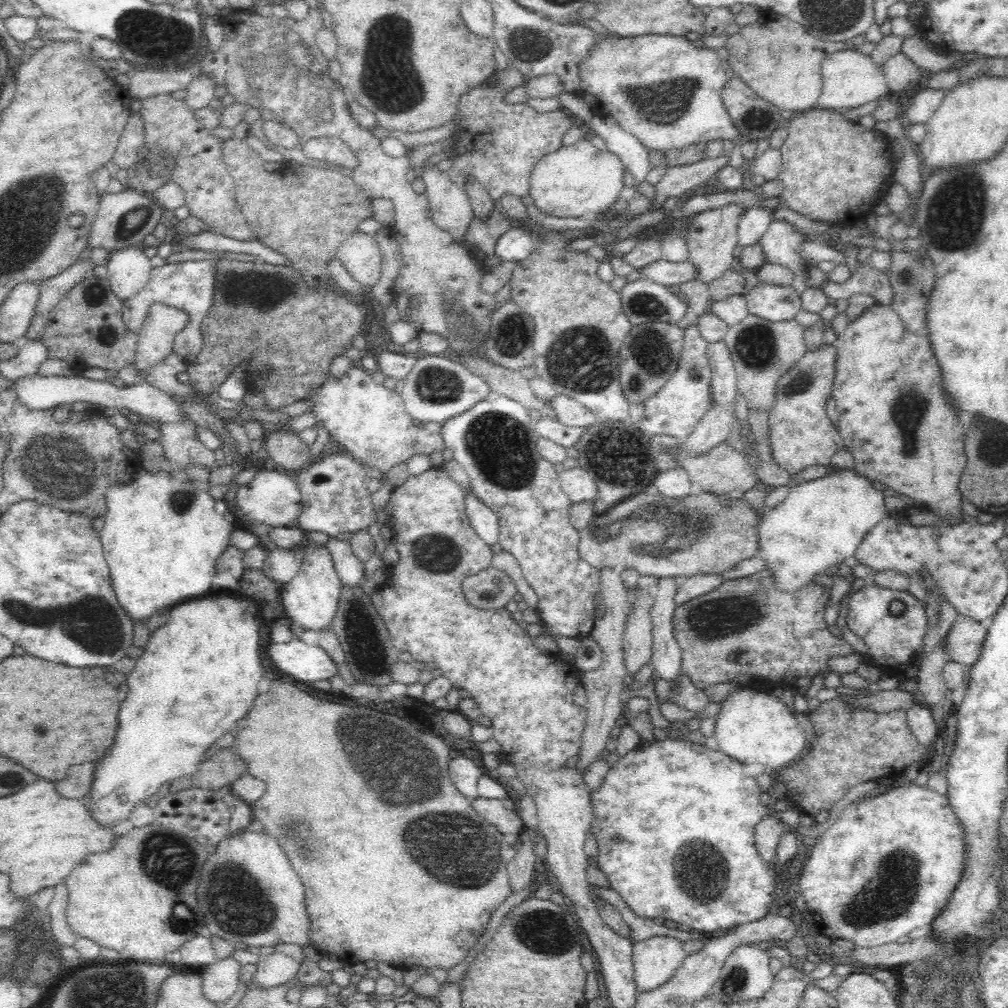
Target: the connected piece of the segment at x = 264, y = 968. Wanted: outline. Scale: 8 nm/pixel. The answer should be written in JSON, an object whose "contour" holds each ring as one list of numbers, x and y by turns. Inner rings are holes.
{"contour":[[277,951,268,954,268,956,260,957,257,964,258,970,256,970,252,980,256,985,254,988,258,989,260,987,273,988,285,984,291,980,290,978,295,978,300,968,300,962]]}

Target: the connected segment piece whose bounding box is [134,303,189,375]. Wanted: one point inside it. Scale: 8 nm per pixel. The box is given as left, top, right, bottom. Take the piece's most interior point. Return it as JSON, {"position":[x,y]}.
{"position":[154,344]}

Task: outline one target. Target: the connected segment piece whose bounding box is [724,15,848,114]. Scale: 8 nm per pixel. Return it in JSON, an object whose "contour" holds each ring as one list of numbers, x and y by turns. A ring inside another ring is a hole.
{"contour":[[780,16,778,20,766,18,728,37,725,46,725,63,730,75,740,77,762,100,774,104,780,111,800,114,816,109,822,94,821,64,830,54,848,50,845,42,819,40,791,19]]}

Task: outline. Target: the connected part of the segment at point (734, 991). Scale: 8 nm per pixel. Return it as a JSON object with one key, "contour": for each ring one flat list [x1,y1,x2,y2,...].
{"contour":[[754,945,736,948,730,954,710,996,721,1003,748,1001,768,992,773,982,770,954]]}

